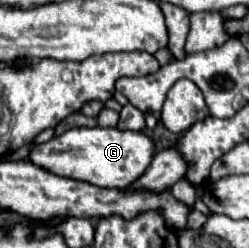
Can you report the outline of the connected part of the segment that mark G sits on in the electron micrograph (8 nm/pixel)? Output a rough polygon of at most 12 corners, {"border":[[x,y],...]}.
{"border":[[77,127],[31,145],[29,161],[103,189],[151,163],[137,131]]}

